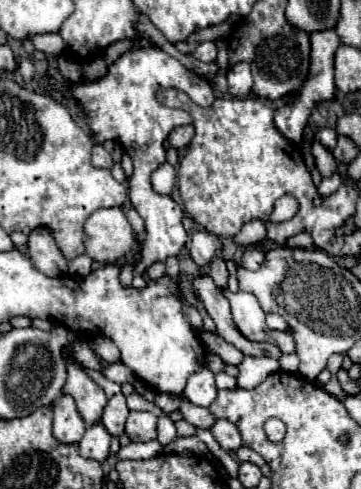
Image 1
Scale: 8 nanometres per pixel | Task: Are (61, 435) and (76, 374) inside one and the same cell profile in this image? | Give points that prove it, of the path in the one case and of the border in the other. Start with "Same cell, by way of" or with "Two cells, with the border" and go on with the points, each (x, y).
Two cells, with the border (61, 395), (72, 396), (78, 412), (84, 419), (87, 427)

